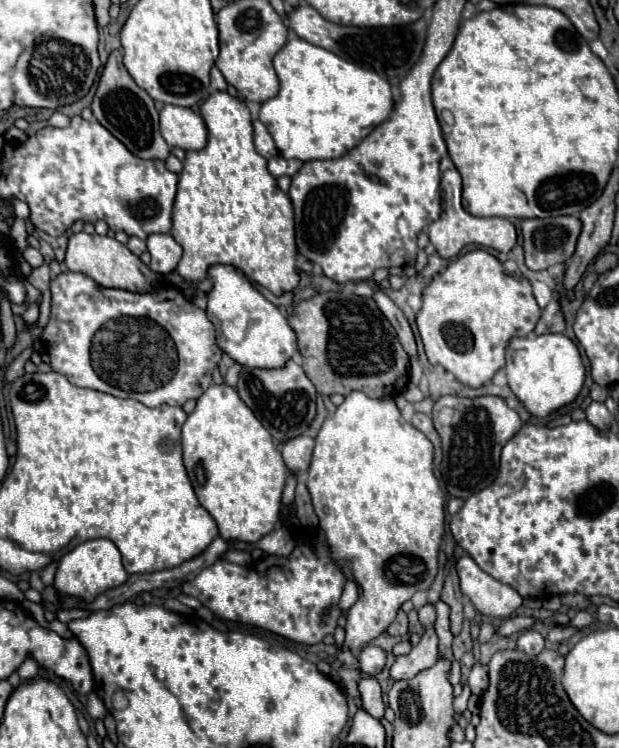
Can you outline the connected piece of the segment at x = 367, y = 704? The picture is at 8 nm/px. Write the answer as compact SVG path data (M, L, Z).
M363 678L359 682L359 692L361 692L361 700L363 700L363 708L375 716L375 718L383 718L385 706L383 706L383 696L381 696L381 686L375 678Z

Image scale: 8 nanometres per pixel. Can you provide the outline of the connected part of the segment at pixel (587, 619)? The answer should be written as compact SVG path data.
M581 610L581 612L577 612L573 618L571 618L571 622L569 622L569 626L575 626L577 630L583 630L583 628L587 628L591 624L591 614L587 612L587 610Z

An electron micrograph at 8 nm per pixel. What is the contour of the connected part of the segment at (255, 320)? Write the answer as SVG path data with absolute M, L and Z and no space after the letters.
M211 266L213 290L207 294L207 316L217 330L217 344L235 362L247 368L283 368L297 352L297 336L285 316L251 282L237 274L233 266Z

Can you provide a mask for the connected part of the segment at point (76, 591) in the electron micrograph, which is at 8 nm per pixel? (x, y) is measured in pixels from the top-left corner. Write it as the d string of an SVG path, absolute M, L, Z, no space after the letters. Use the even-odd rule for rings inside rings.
M97 538L97 540L87 540L87 542L79 544L77 548L73 548L71 552L67 552L61 558L53 586L61 596L73 596L73 598L79 598L81 602L89 604L99 594L121 586L125 580L127 580L127 572L123 570L121 554L119 554L117 546L107 538Z

